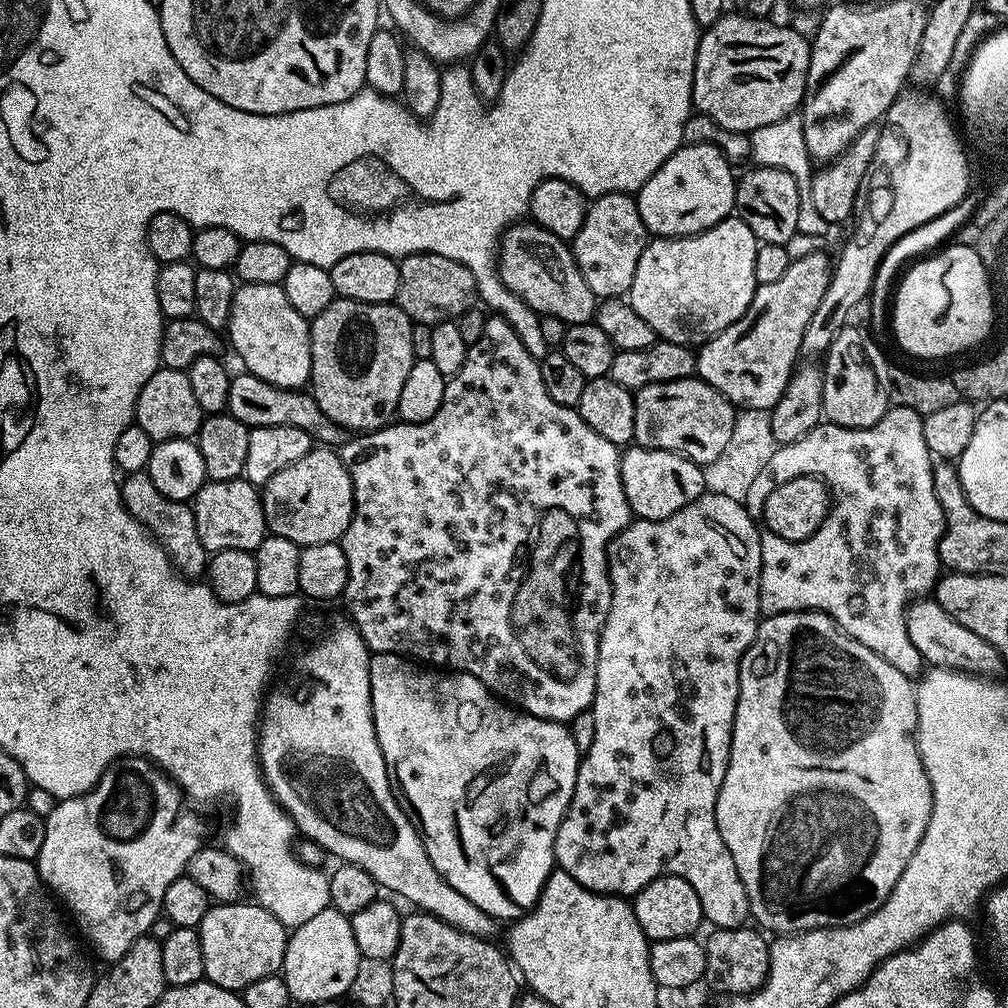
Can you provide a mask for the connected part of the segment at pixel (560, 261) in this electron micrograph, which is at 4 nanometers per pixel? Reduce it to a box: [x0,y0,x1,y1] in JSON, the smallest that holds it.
[498,222,597,326]

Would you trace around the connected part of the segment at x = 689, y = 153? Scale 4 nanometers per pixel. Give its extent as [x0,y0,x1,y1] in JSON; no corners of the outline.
[636,144,736,238]

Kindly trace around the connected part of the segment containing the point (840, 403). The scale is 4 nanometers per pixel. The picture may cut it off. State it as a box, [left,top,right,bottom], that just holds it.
[822,326,890,428]

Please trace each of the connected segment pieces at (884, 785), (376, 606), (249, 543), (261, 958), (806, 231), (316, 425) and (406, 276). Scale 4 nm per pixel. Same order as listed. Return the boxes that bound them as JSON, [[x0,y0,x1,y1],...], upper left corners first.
[[716,612,932,934],[338,314,633,722],[194,478,266,554],[199,902,289,993],[750,113,830,236],[227,370,342,446],[394,252,477,325]]

